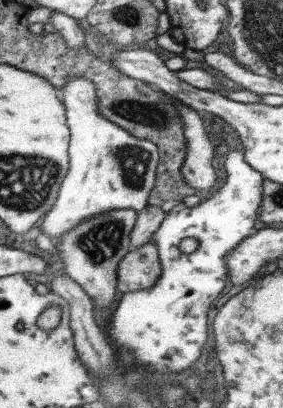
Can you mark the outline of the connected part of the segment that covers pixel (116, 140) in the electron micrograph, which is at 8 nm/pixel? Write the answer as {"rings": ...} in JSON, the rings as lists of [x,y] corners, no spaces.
{"rings":[[[70,76],[70,80],[63,89],[61,97],[66,104],[66,115],[71,130],[71,170],[67,173],[59,198],[50,213],[41,221],[38,230],[45,233],[50,240],[60,242],[67,233],[71,233],[79,223],[87,221],[87,218],[95,217],[109,211],[132,209],[137,212],[147,209],[151,198],[151,191],[155,188],[160,163],[159,147],[150,140],[137,138],[129,130],[107,120],[99,110],[96,86],[91,80],[82,76]]]}

